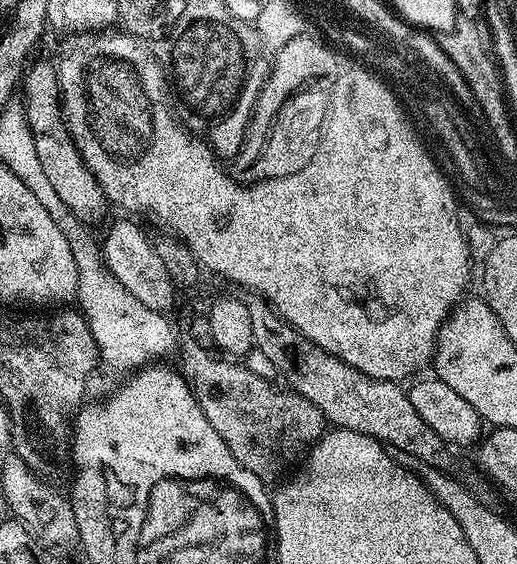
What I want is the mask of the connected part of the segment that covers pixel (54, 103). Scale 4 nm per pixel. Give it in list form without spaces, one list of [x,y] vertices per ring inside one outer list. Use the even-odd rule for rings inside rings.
[[[38,59],[29,67],[30,64],[21,72],[20,93],[22,89],[22,96],[20,96],[20,102],[28,121],[28,129],[32,133],[32,141],[36,145],[36,157],[40,157],[40,165],[44,168],[44,177],[48,177],[52,189],[56,189],[56,197],[60,197],[60,201],[64,201],[64,205],[68,205],[68,209],[79,219],[80,223],[84,225],[96,223],[105,213],[106,207],[108,208],[108,200],[100,189],[94,174],[84,165],[70,137],[70,131],[66,128],[66,121],[62,117],[62,94],[58,84],[57,66],[51,60],[49,63],[46,59]]]

